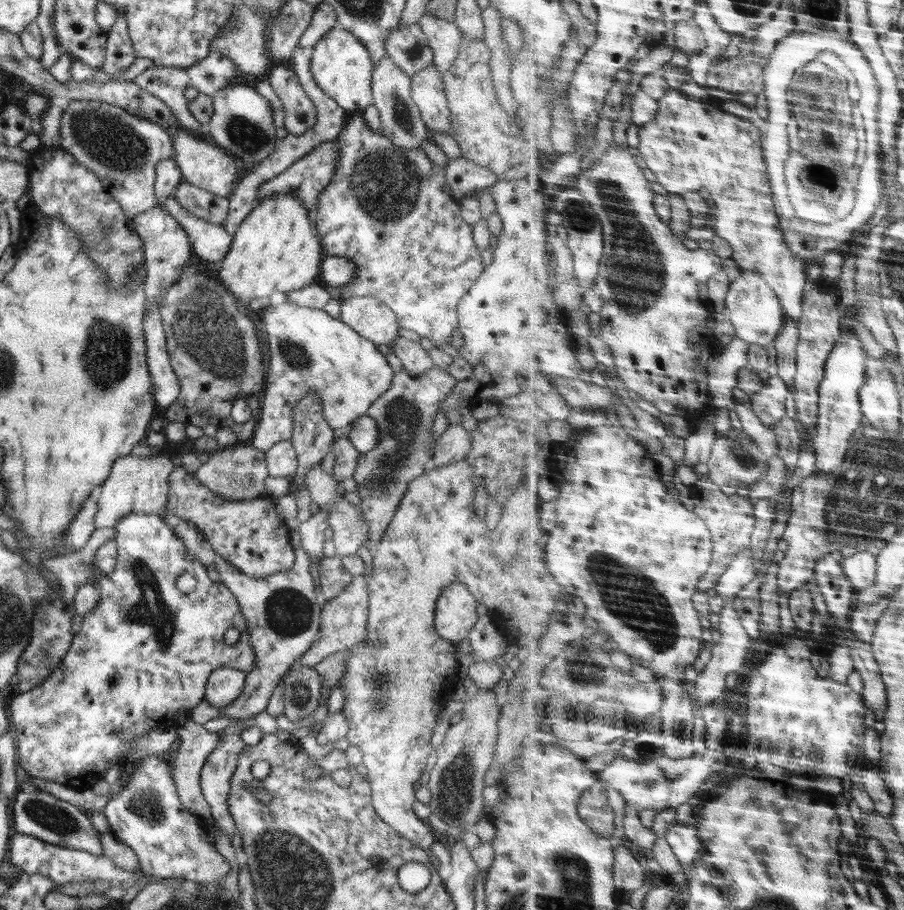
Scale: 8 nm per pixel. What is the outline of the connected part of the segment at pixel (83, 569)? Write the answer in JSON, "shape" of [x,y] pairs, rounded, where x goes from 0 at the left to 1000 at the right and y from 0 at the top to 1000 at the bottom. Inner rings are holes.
{"shape":[[[126,579],[107,580],[87,605],[48,613],[44,616],[46,622],[64,637],[70,651],[69,657],[74,666],[81,664],[81,657],[88,644],[104,640],[108,631],[104,622],[105,609],[111,600],[125,593],[127,589]]]}

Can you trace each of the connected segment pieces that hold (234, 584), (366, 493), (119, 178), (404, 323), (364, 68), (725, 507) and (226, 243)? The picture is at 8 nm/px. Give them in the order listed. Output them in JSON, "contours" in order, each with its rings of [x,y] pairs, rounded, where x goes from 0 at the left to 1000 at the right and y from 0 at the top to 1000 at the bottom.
{"contours":[[[[323,541],[317,542],[312,546],[305,546],[302,548],[305,556],[305,562],[309,570],[317,578],[322,586],[322,598],[326,607],[325,621],[321,625],[316,625],[310,630],[301,631],[295,635],[277,635],[270,630],[265,630],[261,623],[249,618],[247,613],[239,609],[232,600],[232,597],[226,591],[226,588],[219,582],[219,579],[212,575],[208,574],[192,565],[184,565],[184,567],[178,567],[178,570],[185,576],[204,597],[206,604],[216,611],[227,624],[239,622],[239,627],[242,630],[242,636],[246,641],[250,643],[250,646],[261,656],[264,664],[265,673],[270,678],[273,693],[275,695],[277,710],[279,710],[282,716],[282,733],[271,742],[271,753],[270,758],[259,768],[254,776],[250,776],[248,780],[241,780],[237,776],[232,776],[231,771],[228,769],[221,770],[219,776],[211,781],[208,786],[217,796],[223,797],[237,790],[243,788],[252,788],[252,790],[270,791],[282,789],[287,784],[295,780],[295,775],[298,774],[298,767],[301,765],[303,757],[311,752],[311,747],[320,737],[320,734],[327,730],[331,723],[345,710],[345,707],[351,701],[353,696],[353,682],[355,681],[355,657],[348,647],[347,635],[343,631],[343,614],[338,609],[338,605],[334,602],[332,596],[332,588],[330,580],[332,574],[327,570],[330,567],[330,554],[329,545],[323,543]]],[[[479,402],[476,407],[454,413],[445,405],[435,410],[430,427],[419,435],[405,452],[416,463],[420,474],[420,488],[416,495],[397,498],[396,512],[385,535],[398,544],[398,559],[407,577],[405,602],[409,607],[425,590],[428,578],[435,571],[445,546],[456,527],[469,520],[469,511],[478,502],[478,466],[490,440],[501,430],[504,418],[494,408]]],[[[80,110],[67,125],[66,147],[67,163],[81,169],[91,182],[106,191],[115,209],[133,223],[142,241],[175,225],[171,214],[173,184],[176,178],[190,174],[192,167],[191,152],[178,138],[148,127],[128,115],[112,111]]],[[[389,126],[373,153],[375,160],[375,177],[371,185],[368,197],[363,204],[354,212],[351,229],[346,238],[352,254],[355,271],[360,281],[377,281],[392,288],[396,293],[395,302],[384,313],[376,316],[379,327],[389,325],[413,325],[421,330],[440,351],[441,358],[449,363],[461,365],[467,371],[475,371],[479,379],[489,380],[499,376],[500,363],[507,360],[507,331],[518,321],[518,318],[527,310],[533,301],[535,293],[531,284],[532,275],[527,270],[523,262],[523,247],[515,245],[509,237],[509,223],[490,210],[492,200],[492,186],[478,180],[471,168],[463,160],[462,163],[445,163],[436,160],[433,152],[427,152],[421,145],[414,145],[403,132],[402,127]]],[[[368,30],[350,48],[344,58],[344,80],[350,93],[365,105],[383,124],[403,121],[414,114],[412,82],[414,73],[409,58],[389,36]]],[[[777,525],[770,529],[763,541],[769,551],[769,563],[783,575],[784,581],[791,596],[791,615],[787,620],[787,626],[783,627],[773,643],[773,648],[779,651],[791,648],[804,630],[805,623],[813,615],[814,610],[826,603],[832,598],[836,580],[836,567],[834,567],[834,554],[821,545],[801,543],[792,530],[785,525]]],[[[187,213],[179,227],[199,245],[218,285],[226,289],[236,289],[249,284],[258,260],[250,255],[247,247],[226,243],[210,235],[190,213]]]]}

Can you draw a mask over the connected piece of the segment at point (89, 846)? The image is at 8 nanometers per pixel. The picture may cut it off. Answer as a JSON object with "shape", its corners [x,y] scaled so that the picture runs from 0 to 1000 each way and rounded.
{"shape":[[[44,867],[21,868],[13,884],[12,895],[14,914],[38,919],[62,930],[80,931],[105,938],[107,942],[115,940],[110,920],[112,914],[104,910],[96,898],[97,893],[55,871],[50,871]]]}

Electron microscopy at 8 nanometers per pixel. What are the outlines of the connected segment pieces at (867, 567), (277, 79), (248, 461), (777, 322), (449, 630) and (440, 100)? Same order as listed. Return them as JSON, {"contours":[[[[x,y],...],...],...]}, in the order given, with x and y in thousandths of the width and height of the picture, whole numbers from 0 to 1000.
{"contours":[[[[961,605],[948,609],[949,611],[946,609],[942,610],[942,613],[933,614],[936,632],[942,637],[944,644],[949,649],[969,644],[971,635],[973,635],[970,611]]],[[[308,70],[294,82],[303,102],[308,104],[314,120],[314,140],[320,149],[329,149],[341,143],[351,133],[351,120],[332,96],[329,81],[323,74]]],[[[277,486],[236,497],[228,510],[216,520],[217,526],[241,546],[254,551],[272,551],[291,544],[293,527],[298,523],[293,496],[283,493]]],[[[821,297],[806,319],[804,344],[815,360],[815,369],[831,378],[850,380],[863,369],[872,352],[872,345],[862,323],[850,312],[841,299]]],[[[502,640],[488,647],[481,664],[482,695],[496,705],[507,707],[527,686],[529,660],[514,642]]],[[[479,68],[455,86],[455,97],[456,109],[475,145],[498,146],[499,123],[494,118],[490,86]]]]}

